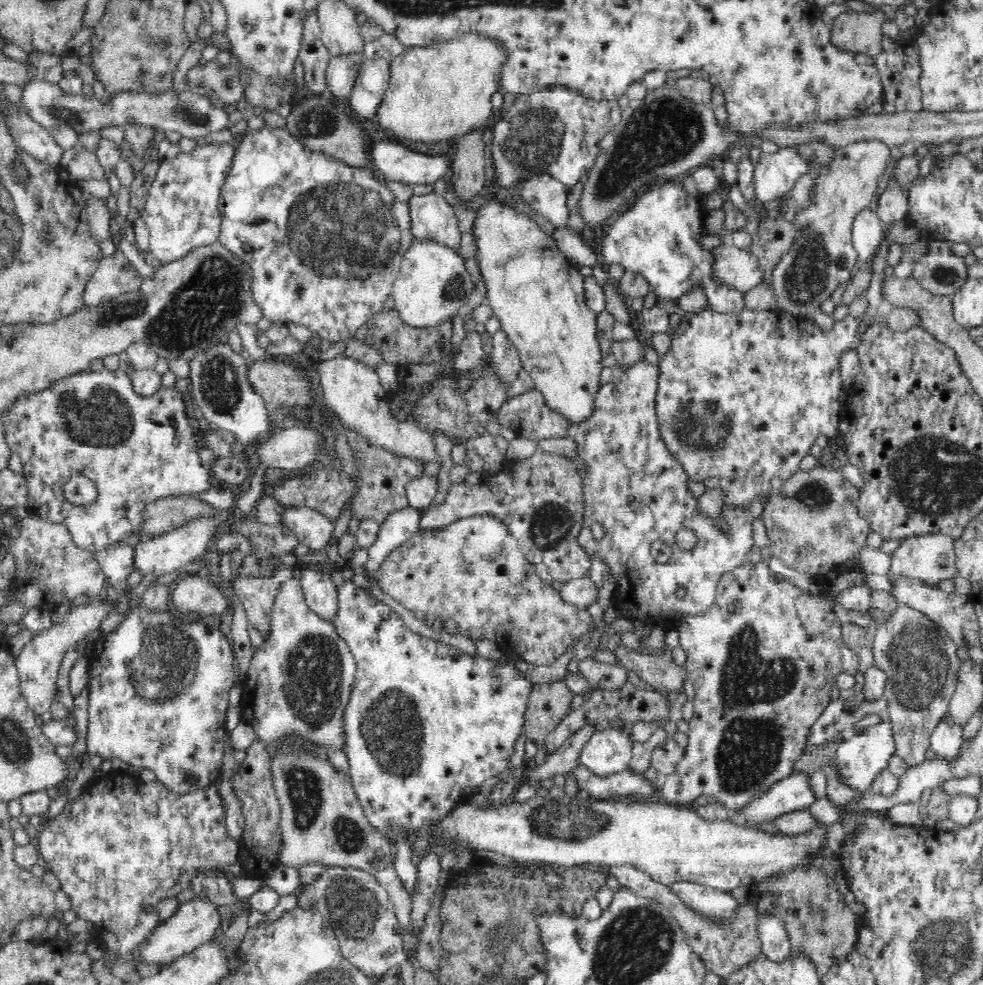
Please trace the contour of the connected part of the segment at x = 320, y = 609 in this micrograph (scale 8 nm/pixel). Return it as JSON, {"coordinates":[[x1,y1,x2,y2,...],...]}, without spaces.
{"coordinates":[[312,564,300,572,300,585,310,609,322,619,332,622,337,611,337,587,324,572,313,570]]}

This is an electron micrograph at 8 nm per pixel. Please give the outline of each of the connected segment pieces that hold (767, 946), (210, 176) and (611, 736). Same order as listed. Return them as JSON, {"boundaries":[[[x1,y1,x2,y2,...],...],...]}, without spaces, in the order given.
{"boundaries":[[[762,914,758,933,762,941,762,952,770,962,782,964,794,955,787,930,777,918]],[[228,142,204,143,190,153,180,152,173,159,159,160,141,215,150,233,147,251,154,256,156,265,170,264,194,247,217,242,221,229,219,192,230,172,234,151]],[[622,728,595,730,583,746,580,762,600,776,622,772,629,766,632,743,629,731]]]}

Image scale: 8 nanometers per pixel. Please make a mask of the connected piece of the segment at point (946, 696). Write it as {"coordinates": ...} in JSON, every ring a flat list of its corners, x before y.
{"coordinates":[[899,603,883,623,877,624,873,643,874,665,885,674,883,696,888,706,886,714,891,719,894,729,895,754,902,759,908,769,922,766,926,762,926,752,928,752,932,732,936,724,945,718,962,664,956,655,957,649,958,645,938,623,908,603]]}

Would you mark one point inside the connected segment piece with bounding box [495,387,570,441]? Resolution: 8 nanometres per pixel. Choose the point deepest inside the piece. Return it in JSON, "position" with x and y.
{"position":[526,414]}

